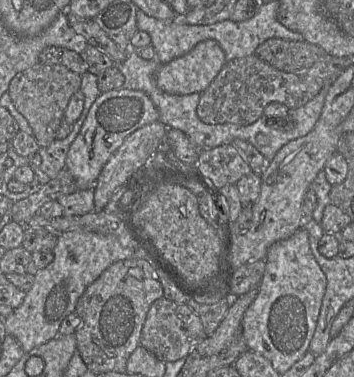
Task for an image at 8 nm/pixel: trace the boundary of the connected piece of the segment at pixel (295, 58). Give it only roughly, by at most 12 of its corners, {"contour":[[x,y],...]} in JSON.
{"contour":[[270,38],[254,54],[283,72],[327,54],[303,41]]}

